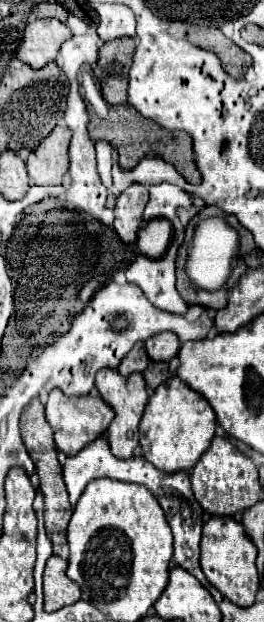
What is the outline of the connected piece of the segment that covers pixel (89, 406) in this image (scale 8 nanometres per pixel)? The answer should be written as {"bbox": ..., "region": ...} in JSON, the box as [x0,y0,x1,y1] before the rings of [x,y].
{"bbox":[45,389,113,455],"region":[[[59,389],[49,393],[49,401],[45,405],[45,417],[55,433],[57,449],[65,455],[77,455],[85,445],[89,445],[93,439],[101,437],[109,423],[113,421],[113,409],[99,397],[99,395],[85,395],[85,397],[67,397]]]}

